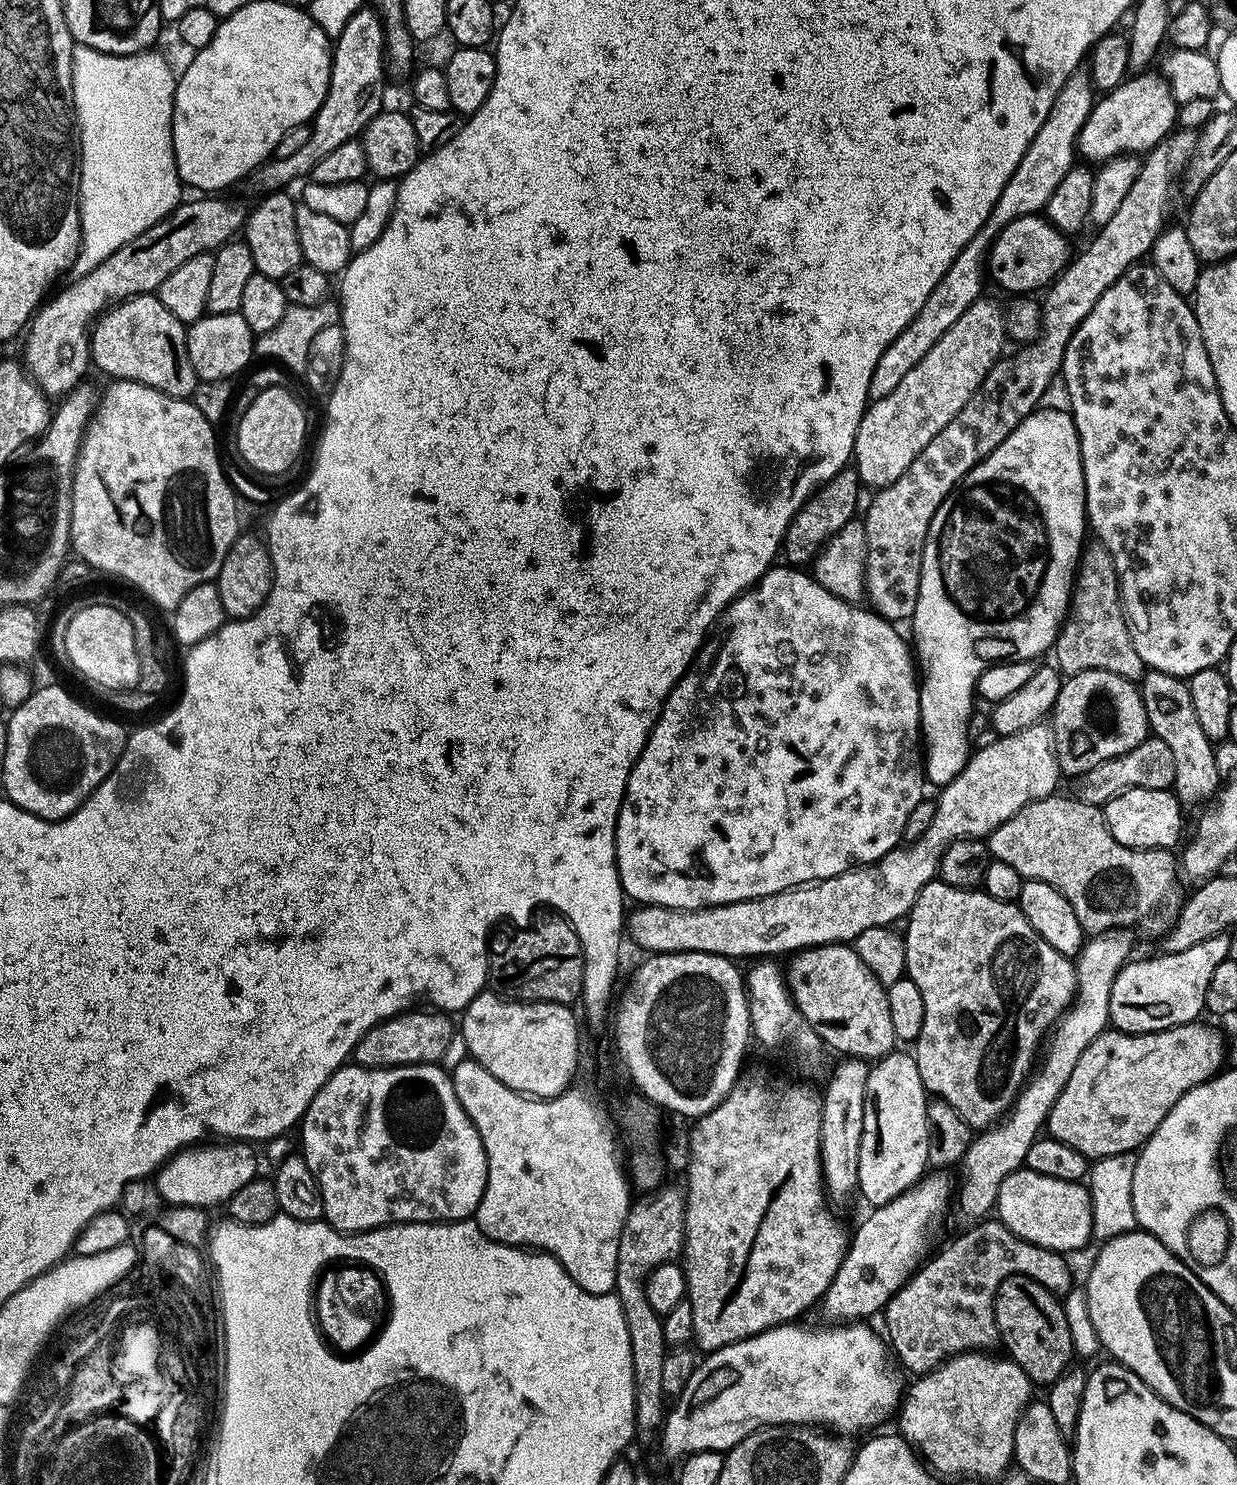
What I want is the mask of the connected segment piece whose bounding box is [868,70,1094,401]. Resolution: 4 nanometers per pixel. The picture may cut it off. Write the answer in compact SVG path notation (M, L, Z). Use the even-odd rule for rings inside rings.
M1084 70L1076 71L1064 83L1062 90L1058 90L1058 98L1054 98L1054 106L1050 106L1046 122L1042 122L1038 134L1034 134L1026 154L1022 154L1022 162L1018 162L1014 174L1010 174L1010 182L1006 182L1002 194L998 194L998 202L992 207L988 223L982 226L982 230L978 230L978 234L974 234L958 258L954 258L950 270L946 270L942 282L938 282L934 294L930 294L926 306L922 306L915 320L906 326L906 330L902 330L902 334L898 334L894 342L890 342L882 358L878 358L878 366L874 366L874 374L870 378L869 401L886 398L890 390L898 387L898 382L902 382L902 378L906 378L906 374L910 374L910 370L914 370L914 366L926 358L934 342L938 342L938 338L942 338L942 334L946 334L946 330L950 330L950 326L954 326L954 322L958 322L958 318L970 310L975 300L981 299L983 292L980 291L984 288L984 280L986 284L985 260L992 241L1010 222L1023 216L1043 213L1058 182L1062 182L1062 178L1066 178L1068 171L1077 163L1076 139L1080 137L1086 118L1092 113L1092 92L1094 93L1094 85L1091 75Z

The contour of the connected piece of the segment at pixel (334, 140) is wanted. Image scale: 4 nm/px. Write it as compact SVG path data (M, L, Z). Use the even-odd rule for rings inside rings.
M372 6L359 8L346 22L340 36L335 37L332 48L332 74L326 98L316 111L310 127L312 133L302 150L290 154L290 158L272 158L260 165L258 177L264 190L279 192L295 180L311 177L314 166L327 158L342 142L357 139L364 127L385 107L384 80L386 81L384 24Z

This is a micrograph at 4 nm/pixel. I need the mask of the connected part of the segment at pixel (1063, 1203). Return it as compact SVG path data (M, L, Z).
M1027 1166L1012 1172L1000 1183L994 1209L1001 1224L1018 1238L1061 1254L1084 1248L1092 1235L1092 1199L1080 1182L1066 1182L1030 1170Z

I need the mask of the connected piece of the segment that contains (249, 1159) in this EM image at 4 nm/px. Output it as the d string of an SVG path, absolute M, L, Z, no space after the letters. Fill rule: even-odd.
M244 1142L202 1144L177 1152L157 1172L154 1185L163 1203L176 1207L190 1205L195 1208L209 1209L210 1206L225 1205L230 1197L247 1182L257 1177L258 1160L251 1148Z

